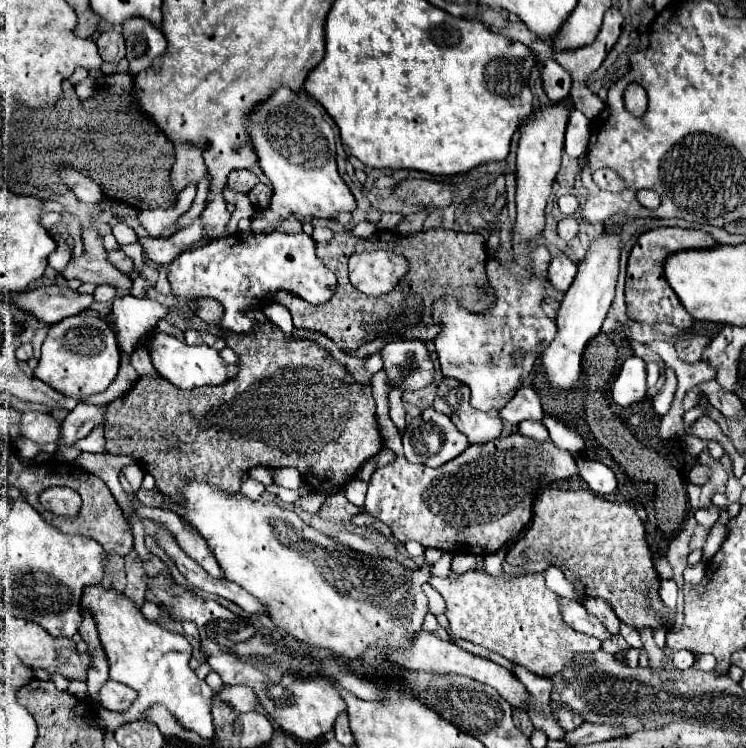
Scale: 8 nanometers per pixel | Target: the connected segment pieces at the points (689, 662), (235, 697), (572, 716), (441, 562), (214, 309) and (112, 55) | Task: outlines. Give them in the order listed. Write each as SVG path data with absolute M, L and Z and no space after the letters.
M679 650L673 654L673 666L677 670L685 670L685 668L691 668L695 662L695 656L691 652L685 652L685 650Z
M225 686L217 696L229 702L239 712L251 712L259 706L259 698L249 686Z
M551 702L551 706L553 706L553 710L555 710L555 714L557 714L557 720L559 720L559 724L561 724L561 728L563 728L565 732L573 732L577 726L581 726L581 716L579 716L579 714L571 712L569 708L565 708L565 706L561 706L561 704L553 704L553 702Z
M443 552L443 556L431 566L433 576L449 576L449 564L451 564L451 554Z
M205 298L205 300L197 300L199 304L199 318L201 320L209 320L209 324L213 324L213 320L219 320L221 318L221 312L223 312L223 304L213 300L213 298Z
M107 30L97 38L99 54L105 62L119 62L125 58L125 40L119 30Z

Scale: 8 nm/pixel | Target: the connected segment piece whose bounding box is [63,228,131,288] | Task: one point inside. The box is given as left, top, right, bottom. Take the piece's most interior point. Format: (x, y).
(91, 267)

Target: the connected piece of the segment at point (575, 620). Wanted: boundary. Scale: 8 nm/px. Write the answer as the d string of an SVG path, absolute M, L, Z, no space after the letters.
M561 598L561 608L563 608L563 620L569 622L573 626L573 630L595 636L599 640L609 640L611 638L611 634L605 630L605 626L595 616L591 616L583 608L583 604Z

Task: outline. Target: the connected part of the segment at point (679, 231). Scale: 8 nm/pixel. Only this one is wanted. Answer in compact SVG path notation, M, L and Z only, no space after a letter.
M653 228L645 234L641 234L629 254L629 264L627 264L627 286L625 286L625 296L627 296L627 314L635 322L645 322L645 324L657 324L661 320L667 320L675 324L677 328L687 328L693 324L693 318L683 304L679 302L677 294L671 290L663 266L665 260L671 254L683 252L683 250L709 250L715 248L719 240L715 240L711 234L703 230L685 230L685 228Z

